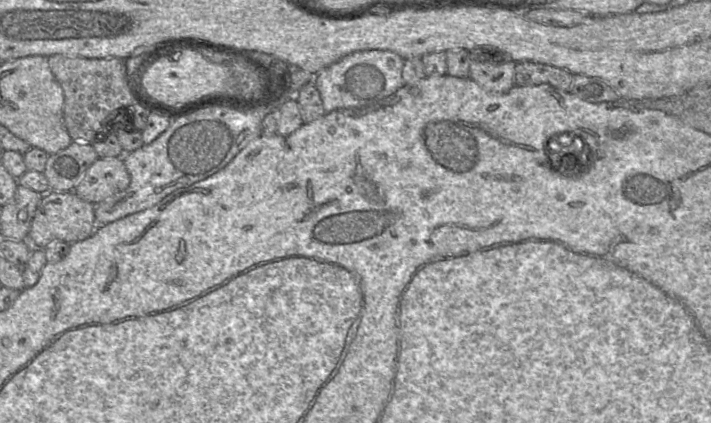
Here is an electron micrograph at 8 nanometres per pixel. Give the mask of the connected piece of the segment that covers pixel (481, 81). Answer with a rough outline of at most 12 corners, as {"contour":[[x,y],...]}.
{"contour":[[476,48],[471,80],[492,94],[514,87],[516,62]]}

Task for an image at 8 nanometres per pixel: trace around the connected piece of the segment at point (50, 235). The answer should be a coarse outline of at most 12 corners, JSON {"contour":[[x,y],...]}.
{"contour":[[75,191],[43,194],[28,242],[73,244],[98,227]]}

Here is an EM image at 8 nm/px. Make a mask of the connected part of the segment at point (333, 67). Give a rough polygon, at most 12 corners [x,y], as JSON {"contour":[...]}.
{"contour":[[389,50],[346,55],[314,74],[326,113],[404,86]]}

